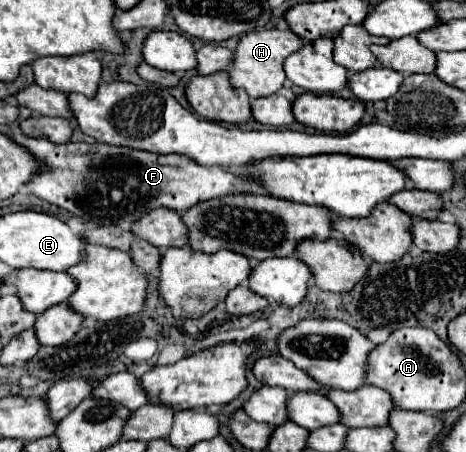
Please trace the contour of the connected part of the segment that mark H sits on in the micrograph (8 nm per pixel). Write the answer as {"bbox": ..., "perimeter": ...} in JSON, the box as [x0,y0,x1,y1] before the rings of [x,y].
{"bbox":[229,30,303,98],"perimeter":[[[255,30],[245,36],[241,36],[241,42],[235,50],[235,60],[229,68],[231,84],[235,88],[245,88],[251,98],[261,98],[261,96],[271,96],[277,94],[283,88],[285,82],[285,72],[283,72],[283,62],[289,54],[297,52],[303,48],[303,40],[291,32],[291,30]]]}

